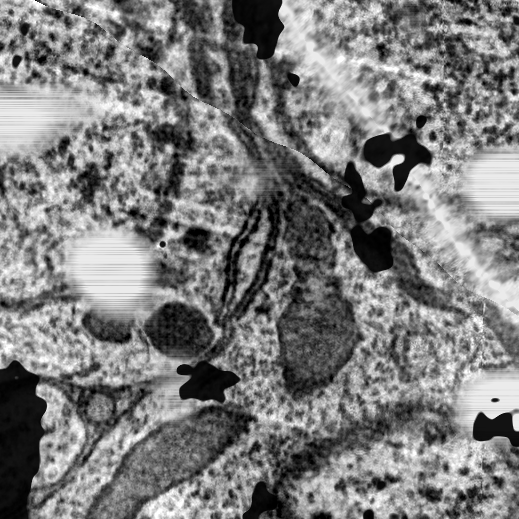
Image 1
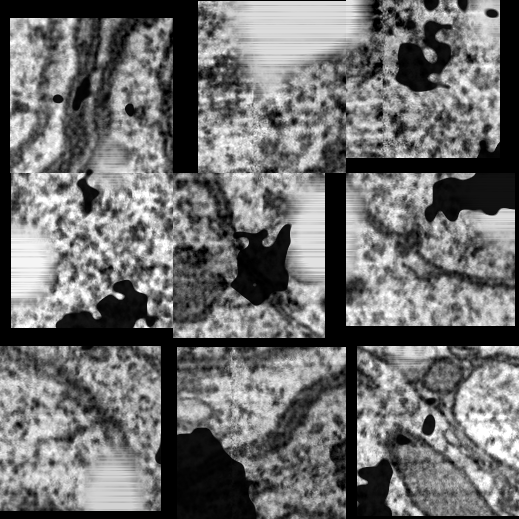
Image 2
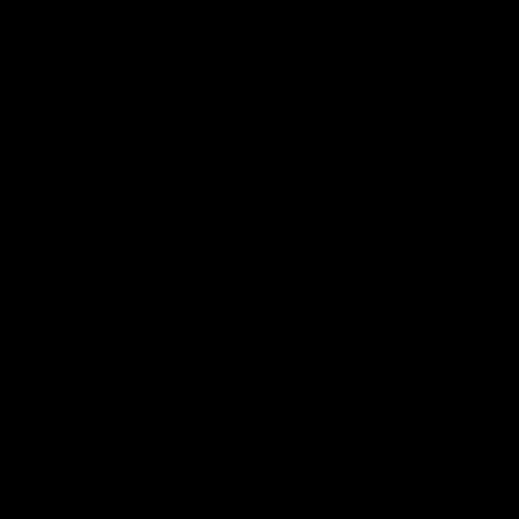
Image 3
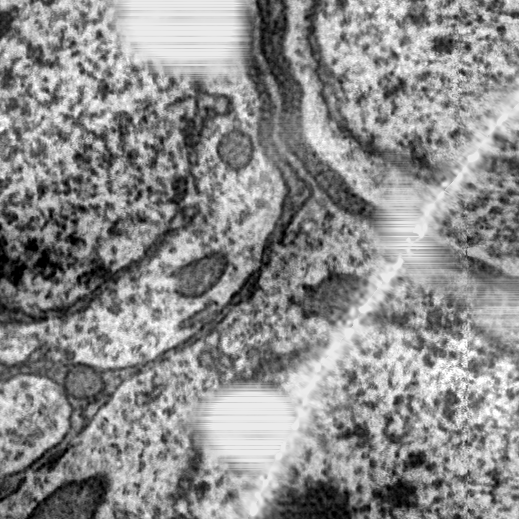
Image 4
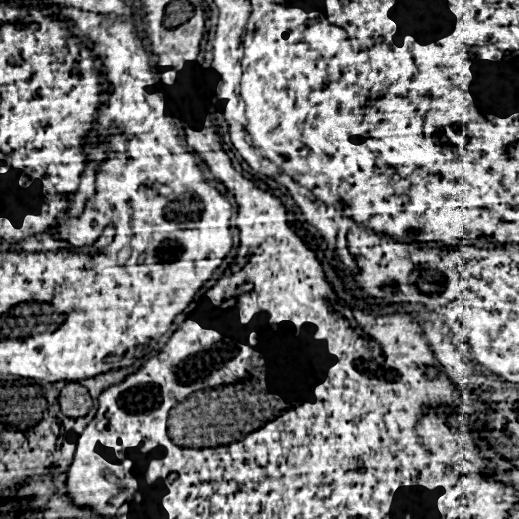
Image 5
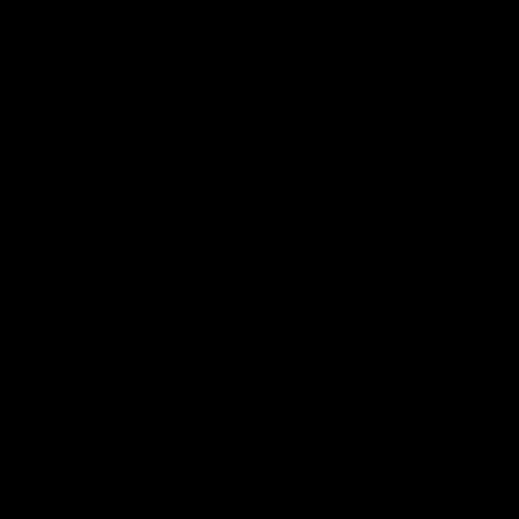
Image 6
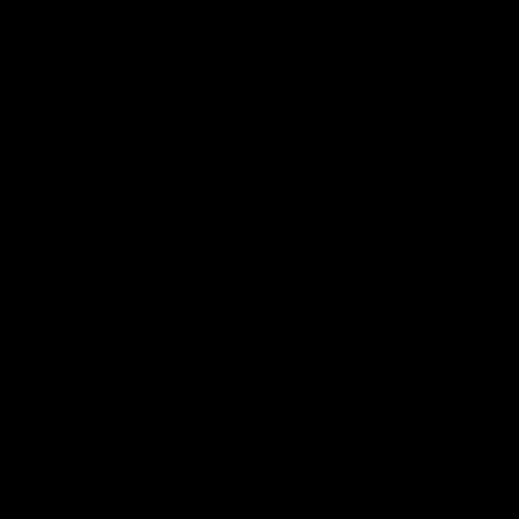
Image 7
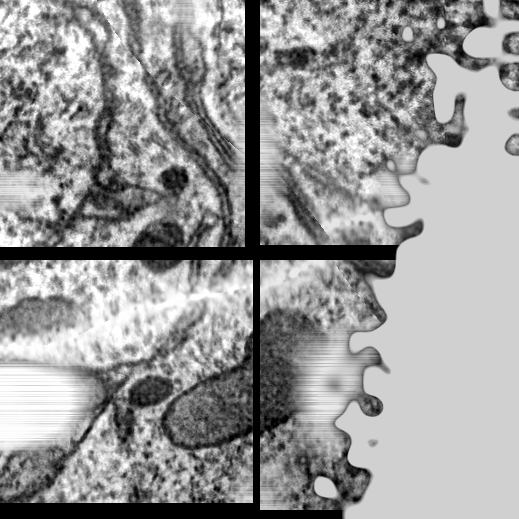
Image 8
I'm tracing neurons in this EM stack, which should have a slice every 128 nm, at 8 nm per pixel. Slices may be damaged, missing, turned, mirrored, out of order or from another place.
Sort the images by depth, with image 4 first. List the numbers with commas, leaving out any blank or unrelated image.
4, 2, 1, 8, 5

